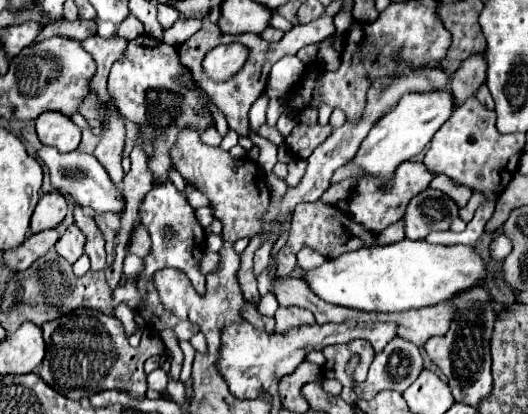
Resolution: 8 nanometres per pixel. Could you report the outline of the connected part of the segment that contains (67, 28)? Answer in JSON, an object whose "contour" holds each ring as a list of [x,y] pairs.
{"contour":[[[63,18],[45,26],[34,42],[40,42],[54,35],[73,37],[82,41],[87,37],[96,34],[96,31],[97,25],[93,20],[88,21],[78,18],[74,21],[69,21]]]}

